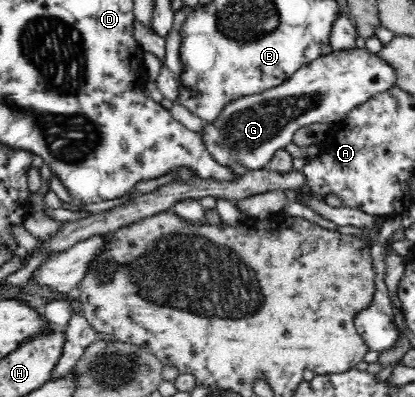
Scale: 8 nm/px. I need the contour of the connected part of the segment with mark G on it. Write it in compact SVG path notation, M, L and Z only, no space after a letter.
M366 48L334 51L298 69L276 88L228 103L219 119L212 124L206 121L200 136L210 156L221 165L228 167L236 159L249 170L262 169L277 150L292 143L300 127L311 123L335 125L358 105L394 87L398 87L398 68L384 56L369 53Z

